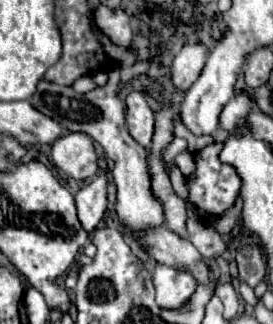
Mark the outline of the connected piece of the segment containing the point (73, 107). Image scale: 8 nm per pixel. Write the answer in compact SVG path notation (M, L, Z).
M118 66L108 72L108 82L104 86L98 86L96 92L86 92L86 94L80 94L70 86L60 86L42 80L30 102L42 114L56 120L62 128L92 136L102 146L106 156L116 162L112 176L118 188L118 198L116 198L118 222L134 236L134 232L142 232L142 228L150 228L150 224L164 224L166 218L160 200L152 192L152 180L148 172L148 152L130 136L126 128L124 102L118 98L118 82L120 82Z

